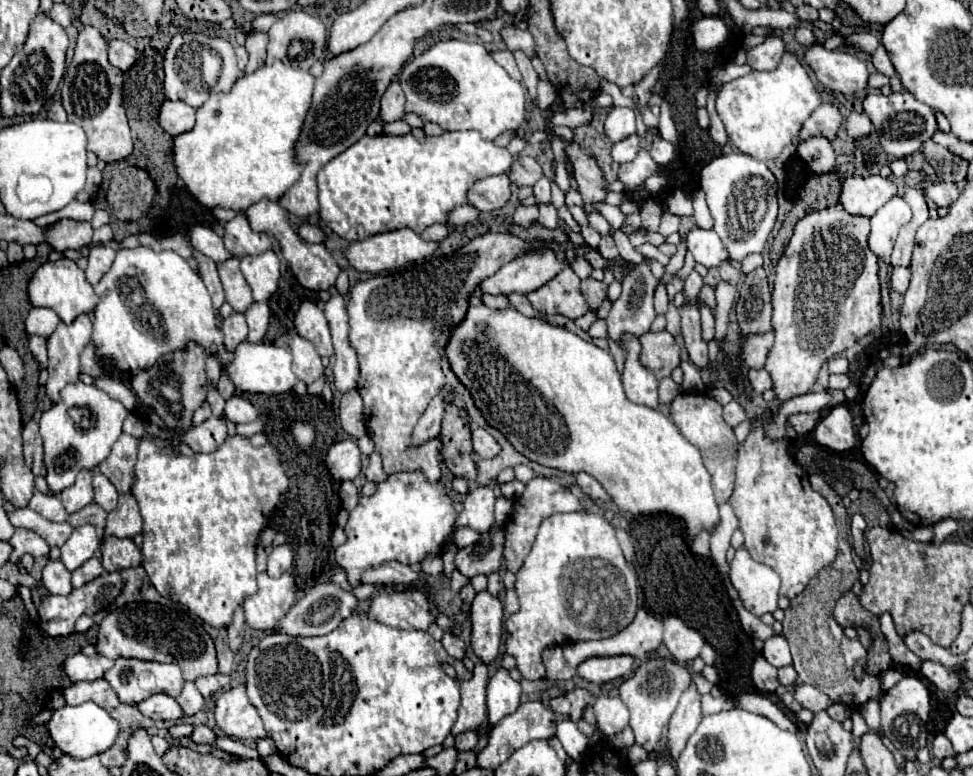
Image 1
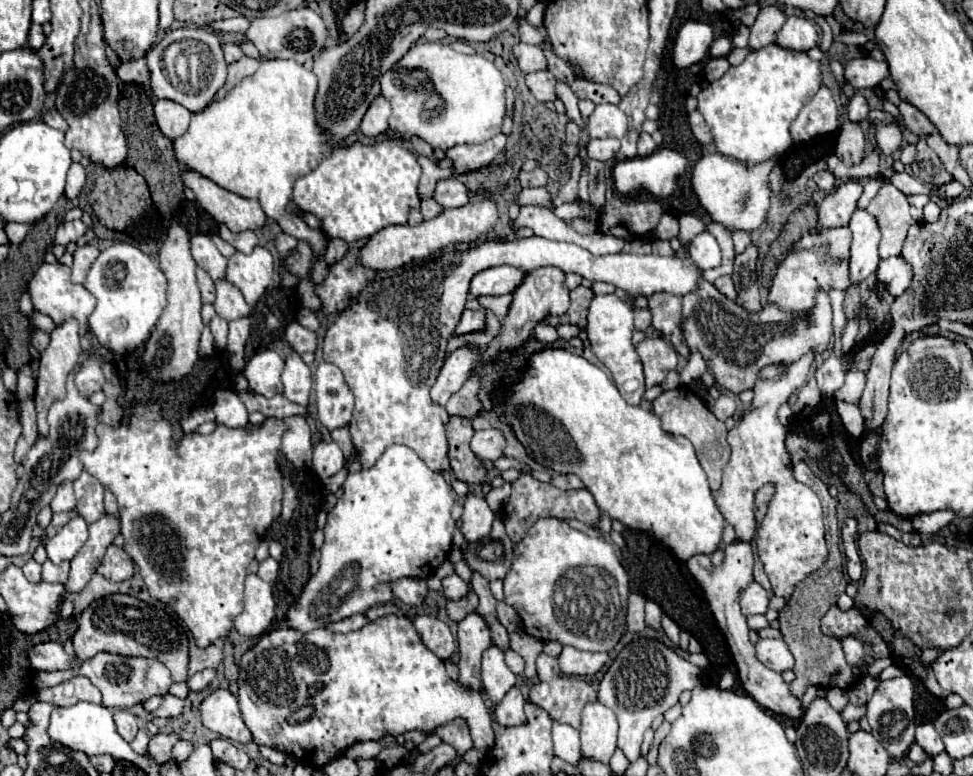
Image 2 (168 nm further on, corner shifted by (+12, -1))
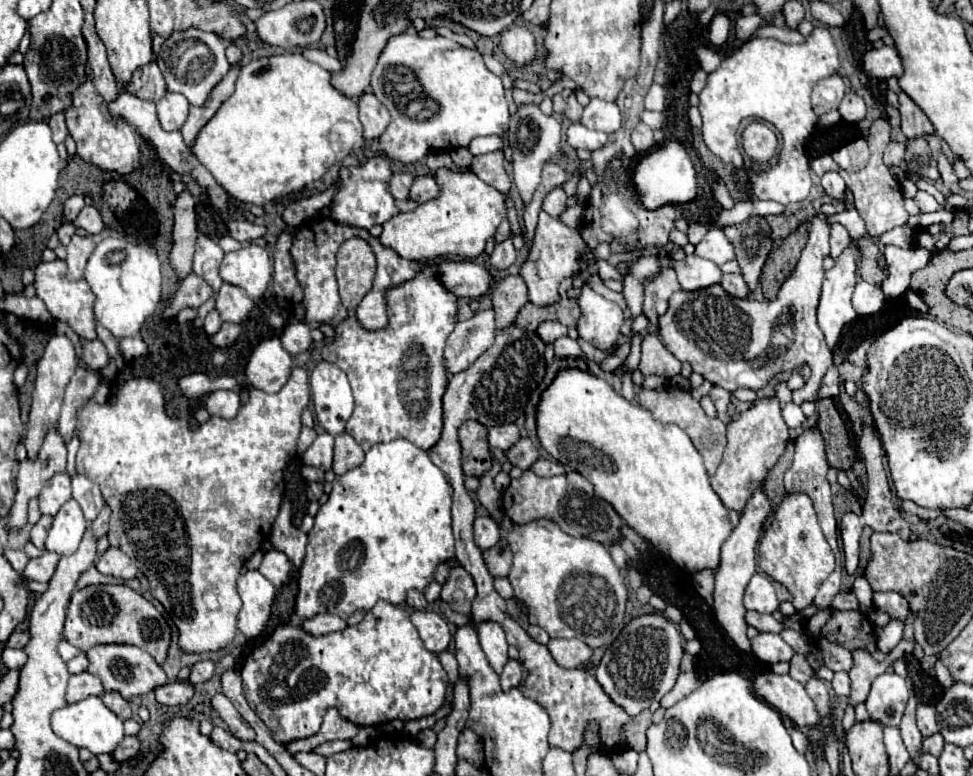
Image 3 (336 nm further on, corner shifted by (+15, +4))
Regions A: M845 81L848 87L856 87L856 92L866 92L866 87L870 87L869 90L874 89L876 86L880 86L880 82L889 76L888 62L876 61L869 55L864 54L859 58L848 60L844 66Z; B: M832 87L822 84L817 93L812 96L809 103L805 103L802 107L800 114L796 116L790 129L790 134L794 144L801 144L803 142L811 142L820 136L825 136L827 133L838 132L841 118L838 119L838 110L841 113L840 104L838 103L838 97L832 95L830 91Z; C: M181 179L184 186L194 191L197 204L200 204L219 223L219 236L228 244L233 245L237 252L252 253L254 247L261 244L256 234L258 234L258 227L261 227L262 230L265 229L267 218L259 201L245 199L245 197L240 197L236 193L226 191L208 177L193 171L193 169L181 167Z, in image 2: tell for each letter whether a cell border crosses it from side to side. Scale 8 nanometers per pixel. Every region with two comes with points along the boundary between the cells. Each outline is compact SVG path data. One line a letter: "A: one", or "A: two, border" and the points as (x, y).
A: one
B: one
C: two, border (219, 224), (225, 224), (234, 232), (247, 229), (254, 229), (256, 231)

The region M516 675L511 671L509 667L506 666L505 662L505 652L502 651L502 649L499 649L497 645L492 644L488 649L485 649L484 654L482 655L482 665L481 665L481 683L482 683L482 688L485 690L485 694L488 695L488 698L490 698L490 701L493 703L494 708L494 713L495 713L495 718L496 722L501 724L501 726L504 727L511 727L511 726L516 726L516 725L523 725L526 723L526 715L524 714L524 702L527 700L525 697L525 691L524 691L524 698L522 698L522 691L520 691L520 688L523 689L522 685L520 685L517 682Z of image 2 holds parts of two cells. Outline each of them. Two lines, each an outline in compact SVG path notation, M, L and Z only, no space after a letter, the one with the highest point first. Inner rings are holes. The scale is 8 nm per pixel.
M492 644L482 655L481 683L493 706L498 705L509 689L517 684L516 675L506 666L505 652Z
M519 683L514 684L513 687L509 689L508 693L506 693L506 696L502 698L502 701L500 701L498 705L495 705L494 713L496 722L501 724L501 726L511 727L516 725L523 725L526 723L526 715L524 714L524 702L527 699L525 697L525 691L524 698L522 698L522 691L520 691L520 688L523 689L522 685Z

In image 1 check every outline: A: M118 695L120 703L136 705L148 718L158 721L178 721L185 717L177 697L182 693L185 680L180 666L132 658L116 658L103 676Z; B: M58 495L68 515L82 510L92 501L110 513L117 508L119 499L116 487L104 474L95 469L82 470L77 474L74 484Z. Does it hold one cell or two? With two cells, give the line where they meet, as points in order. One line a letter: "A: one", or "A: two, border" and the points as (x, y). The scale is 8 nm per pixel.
A: two, border (176, 699), (163, 692), (158, 692), (134, 704)
B: two, border (96, 470), (91, 481), (94, 500)

